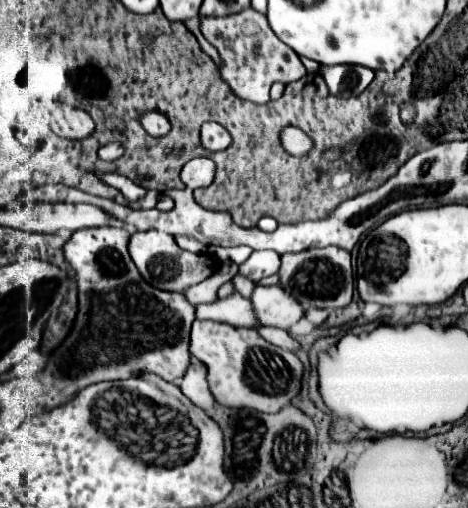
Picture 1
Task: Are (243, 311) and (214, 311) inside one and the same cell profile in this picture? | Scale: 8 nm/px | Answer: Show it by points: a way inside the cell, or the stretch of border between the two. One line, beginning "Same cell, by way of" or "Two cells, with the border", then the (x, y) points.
Same cell, by way of (229, 311)

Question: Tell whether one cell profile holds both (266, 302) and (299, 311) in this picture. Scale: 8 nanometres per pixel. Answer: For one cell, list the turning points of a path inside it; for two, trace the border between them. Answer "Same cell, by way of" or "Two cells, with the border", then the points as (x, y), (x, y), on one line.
Same cell, by way of (282, 308)

